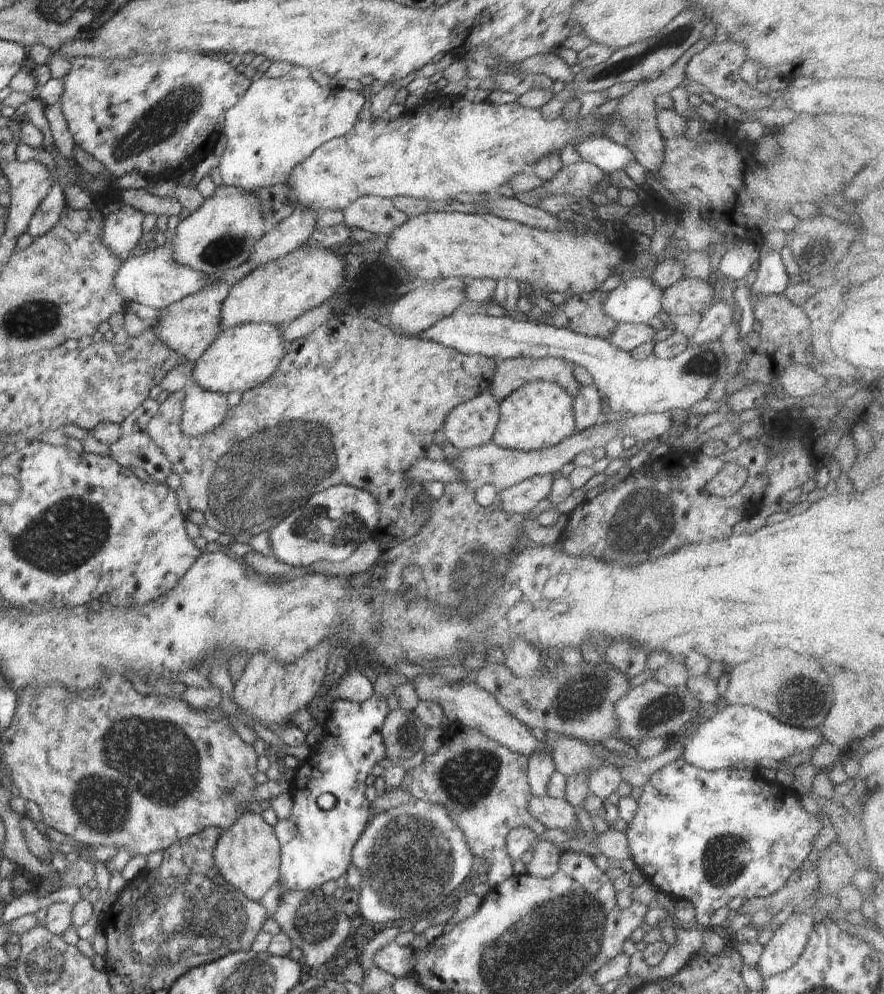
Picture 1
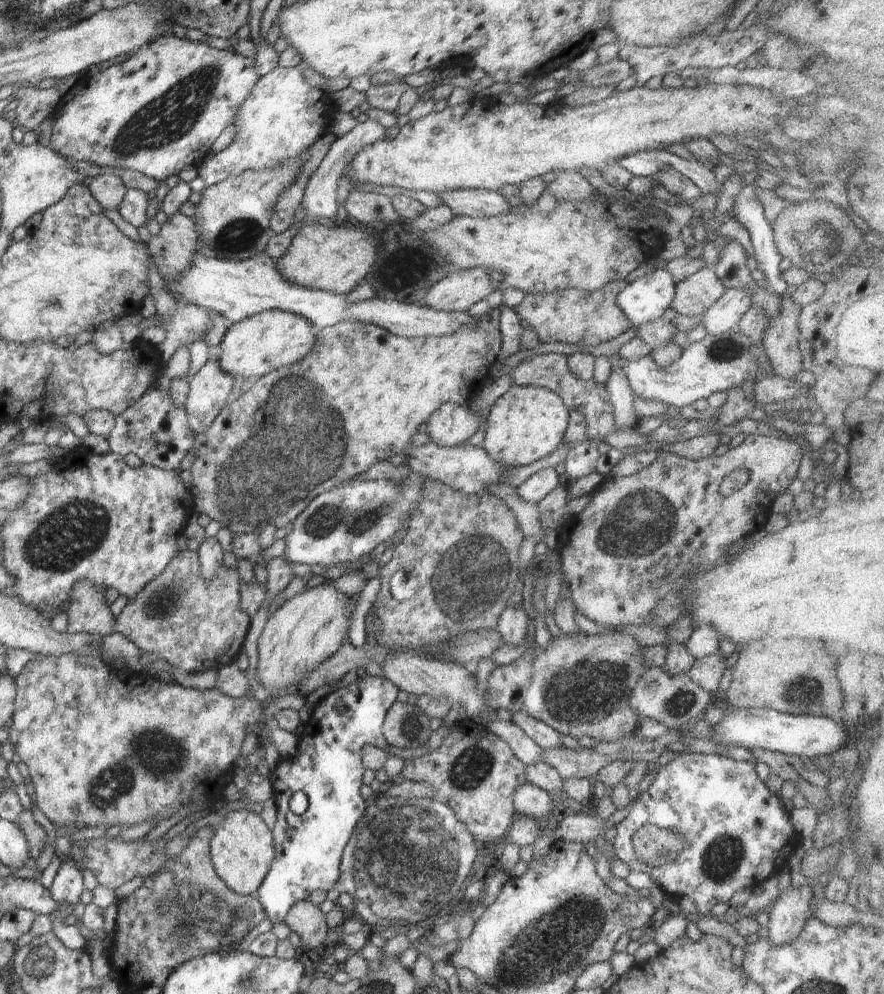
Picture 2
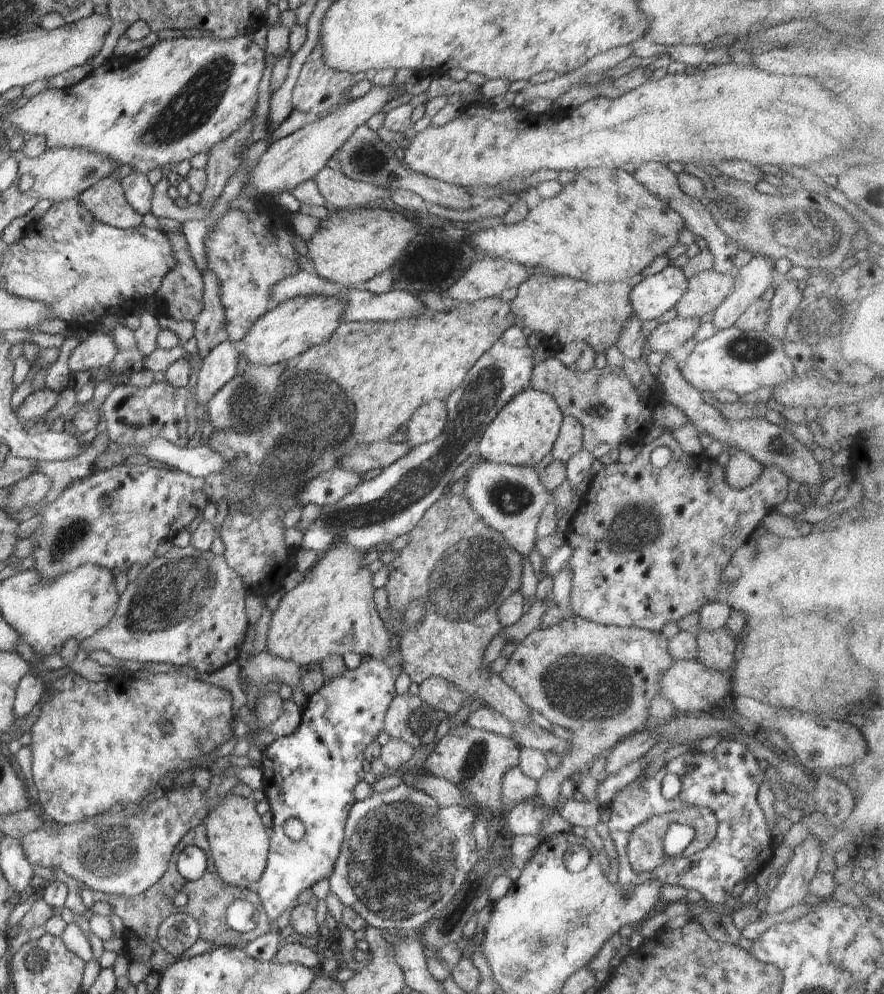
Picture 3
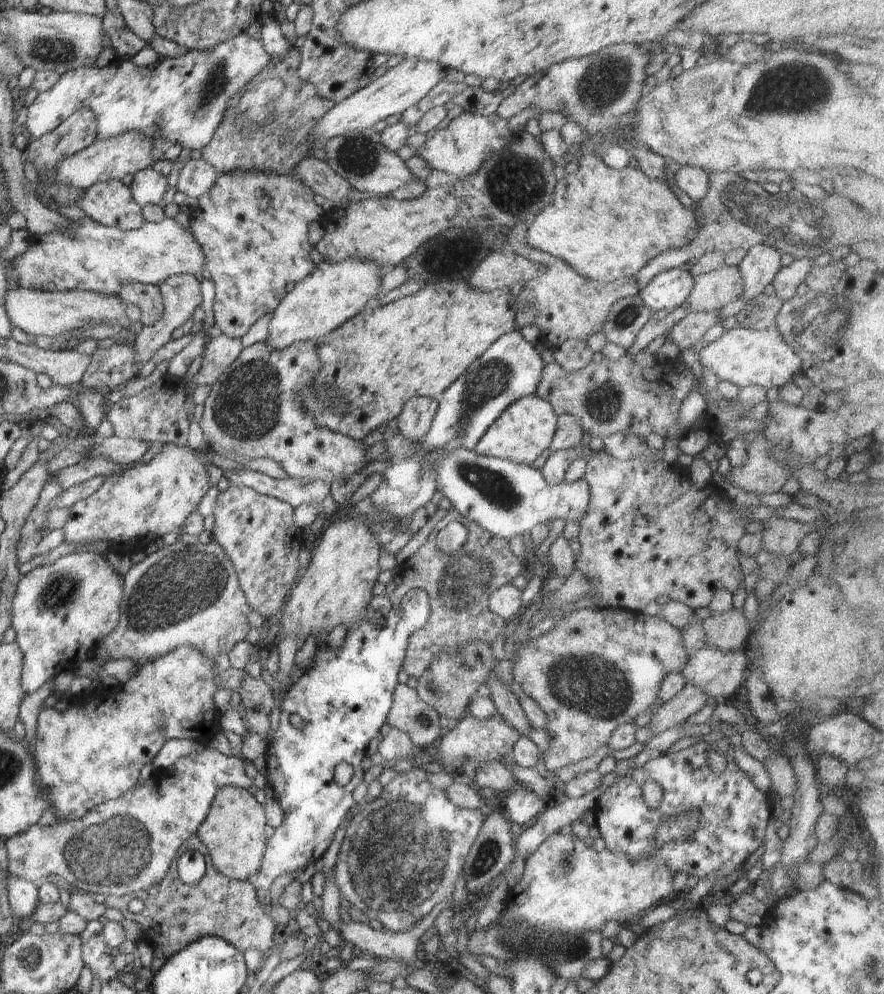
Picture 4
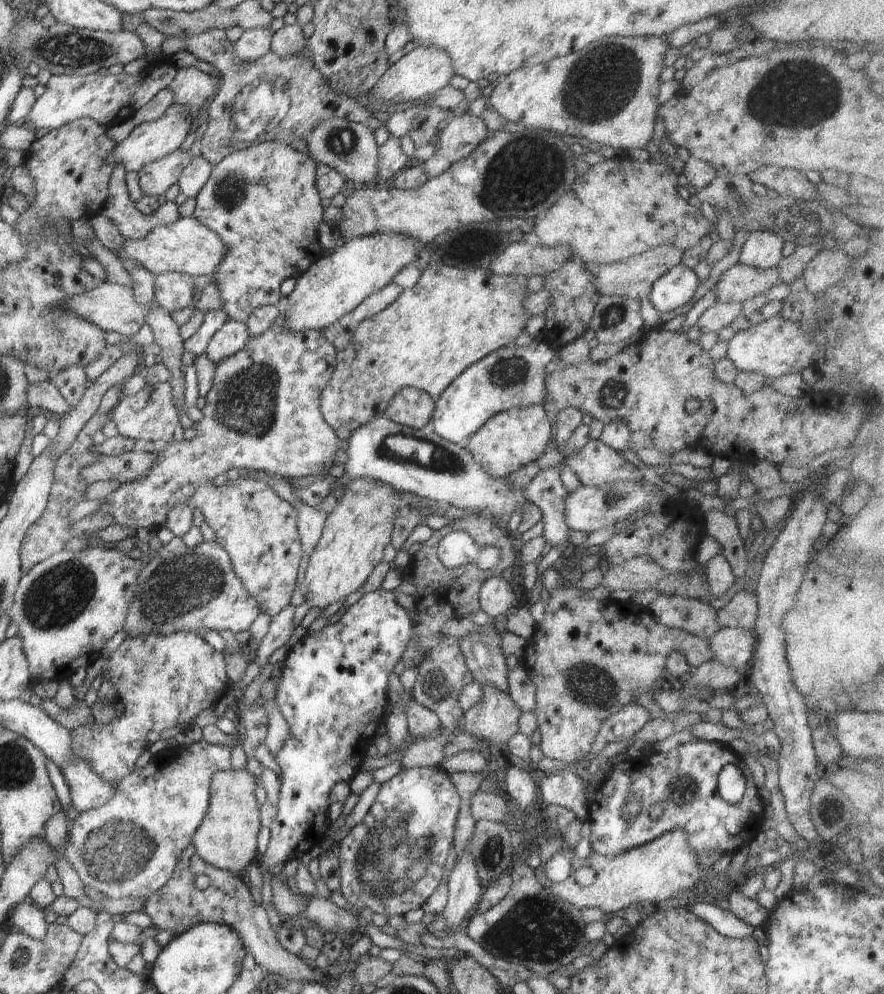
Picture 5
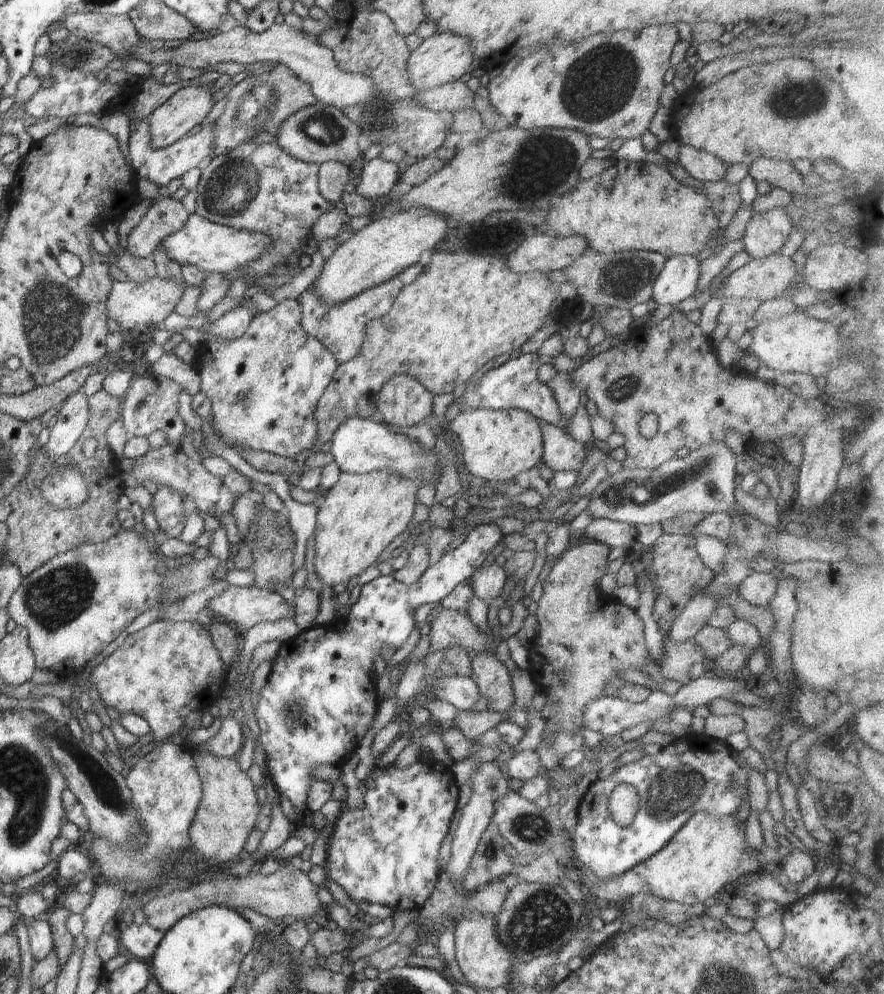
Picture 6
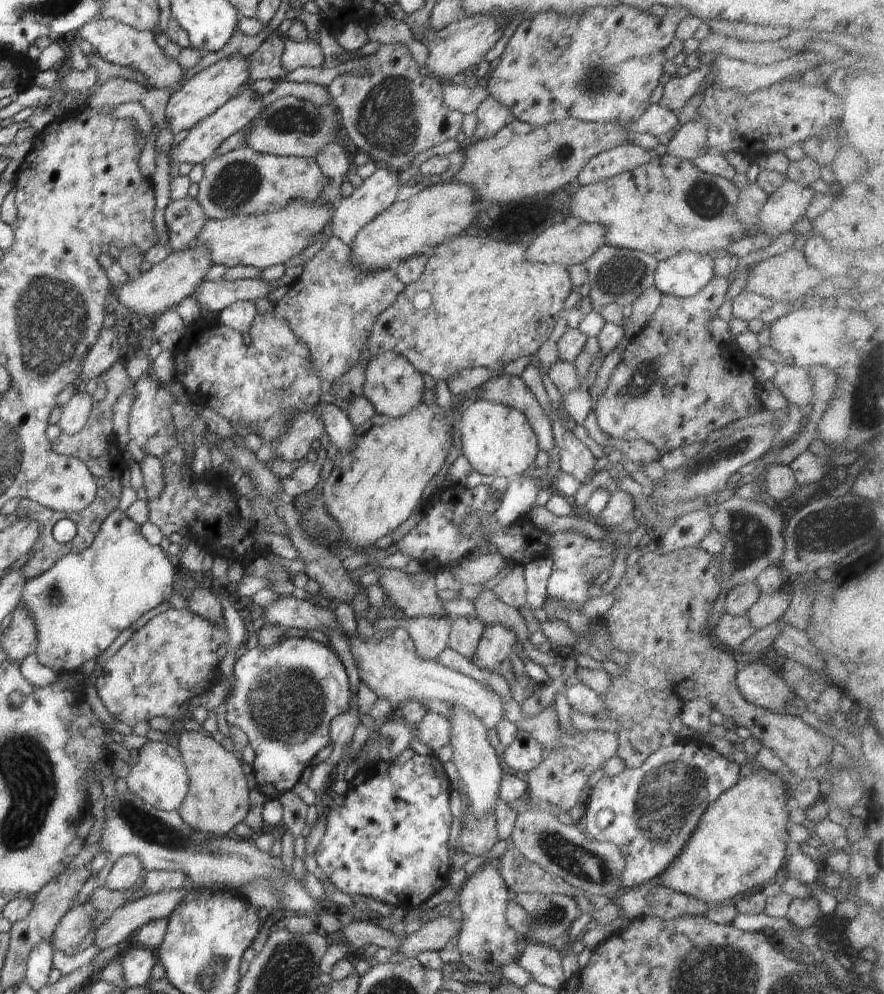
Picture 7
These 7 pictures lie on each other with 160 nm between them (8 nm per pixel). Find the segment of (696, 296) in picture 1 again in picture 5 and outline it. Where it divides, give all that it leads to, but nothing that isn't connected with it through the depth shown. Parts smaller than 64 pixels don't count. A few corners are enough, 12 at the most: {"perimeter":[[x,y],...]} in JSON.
{"perimeter":[[737,263],[722,274],[718,302],[738,304],[780,284],[777,268]]}

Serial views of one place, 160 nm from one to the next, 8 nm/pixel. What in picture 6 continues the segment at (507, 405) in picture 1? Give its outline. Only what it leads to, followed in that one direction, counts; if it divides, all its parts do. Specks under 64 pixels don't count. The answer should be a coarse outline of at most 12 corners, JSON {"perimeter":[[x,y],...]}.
{"perimeter":[[464,409],[449,424],[488,485],[543,458],[539,420]]}

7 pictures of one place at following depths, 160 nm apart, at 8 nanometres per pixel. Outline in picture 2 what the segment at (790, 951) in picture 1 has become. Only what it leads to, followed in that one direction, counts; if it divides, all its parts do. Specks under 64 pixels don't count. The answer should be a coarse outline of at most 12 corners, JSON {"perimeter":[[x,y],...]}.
{"perimeter":[[810,885],[780,890],[767,908],[764,933],[775,945],[792,942],[816,900]]}

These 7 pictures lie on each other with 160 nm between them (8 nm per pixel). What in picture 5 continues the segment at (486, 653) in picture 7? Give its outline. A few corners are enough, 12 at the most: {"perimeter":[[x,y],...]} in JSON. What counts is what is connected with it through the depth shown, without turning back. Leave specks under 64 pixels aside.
{"perimeter":[[490,684],[460,731],[486,744],[519,732],[520,708]]}

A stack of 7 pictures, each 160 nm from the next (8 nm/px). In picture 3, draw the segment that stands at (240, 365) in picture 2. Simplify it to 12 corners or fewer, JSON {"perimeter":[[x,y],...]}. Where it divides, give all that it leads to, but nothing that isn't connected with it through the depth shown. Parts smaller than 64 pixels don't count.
{"perimeter":[[317,294],[276,304],[250,327],[241,354],[291,362],[326,342],[343,302]]}

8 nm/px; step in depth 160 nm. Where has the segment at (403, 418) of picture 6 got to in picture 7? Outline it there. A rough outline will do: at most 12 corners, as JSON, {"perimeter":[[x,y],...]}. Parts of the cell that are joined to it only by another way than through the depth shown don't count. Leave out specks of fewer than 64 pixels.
{"perimeter":[[395,350],[365,366],[363,395],[400,418],[422,401],[421,374]]}

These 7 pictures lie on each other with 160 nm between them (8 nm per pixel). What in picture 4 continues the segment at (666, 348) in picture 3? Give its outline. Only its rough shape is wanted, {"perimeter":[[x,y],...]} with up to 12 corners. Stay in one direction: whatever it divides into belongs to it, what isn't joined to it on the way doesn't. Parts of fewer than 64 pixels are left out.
{"perimeter":[[717,310],[689,312],[666,336],[680,350],[720,323]]}

